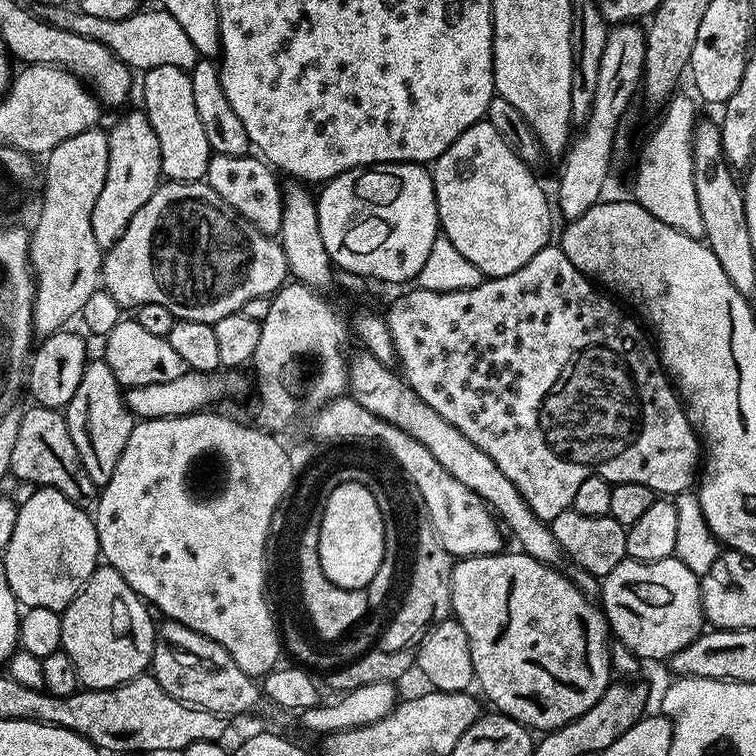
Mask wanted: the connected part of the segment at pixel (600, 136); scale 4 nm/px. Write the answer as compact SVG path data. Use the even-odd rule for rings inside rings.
M625 22L615 25L609 31L606 38L606 50L602 50L602 66L598 68L598 87L594 94L594 106L590 110L590 118L575 133L570 147L563 157L564 165L560 168L560 185L554 192L554 204L564 215L565 221L577 220L586 214L596 204L601 203L604 187L608 184L608 175L612 172L612 151L616 148L616 131L620 128L620 123L624 120L624 115L628 112L628 107L632 104L632 99L641 91L644 78L644 59L646 58L646 42L644 37L645 29L636 22Z

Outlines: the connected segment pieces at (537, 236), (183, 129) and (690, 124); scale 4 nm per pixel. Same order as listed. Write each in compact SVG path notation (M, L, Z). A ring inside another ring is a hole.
M487 119L470 126L470 130L462 130L462 134L458 134L456 141L431 165L430 171L436 195L436 209L440 219L440 232L446 238L450 238L450 242L454 242L454 250L458 250L458 254L462 254L462 258L467 258L469 262L474 262L474 266L478 266L478 270L485 278L514 274L514 270L522 270L522 266L526 266L526 262L530 262L530 258L534 258L534 254L538 254L538 250L549 247L551 240L548 239L552 236L552 212L554 216L549 193L548 196L544 193L543 186L536 181L536 176L532 173L535 171L529 165L524 164L522 158L518 158L518 154L514 154L514 150L506 142L506 138L502 138L502 134L498 134L498 130L494 130L494 126L490 126Z
M154 66L149 72L143 73L144 79L144 105L142 111L147 116L150 126L154 126L154 134L158 134L158 150L160 151L160 171L169 181L178 184L195 184L203 181L208 175L208 163L214 155L210 142L206 142L206 129L202 127L202 121L198 119L198 110L194 107L194 86L190 86L190 75L185 69L178 66Z
M673 95L663 109L664 117L656 124L656 129L648 136L640 161L636 164L636 181L632 184L631 195L658 222L666 222L674 230L695 240L704 234L702 210L698 208L698 190L694 190L694 154L692 139L698 123L697 101L688 96Z

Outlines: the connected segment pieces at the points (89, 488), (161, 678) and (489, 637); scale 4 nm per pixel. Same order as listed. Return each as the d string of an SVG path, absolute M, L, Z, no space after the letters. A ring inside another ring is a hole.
M39 406L25 407L24 417L15 439L14 454L10 457L11 475L20 480L42 488L58 490L74 506L86 513L95 513L100 501L101 489L90 482L90 474L86 474L86 466L82 466L82 458L78 454L78 446L74 446L74 438L70 438L68 422L63 411Z
M165 619L156 629L154 654L150 674L174 698L193 708L201 708L225 718L240 716L262 700L262 688L247 676L218 642L182 626L176 620Z
M504 550L495 556L466 556L457 559L452 565L451 615L460 623L462 630L466 630L466 638L470 638L470 658L474 662L475 683L478 688L480 684L481 690L484 691L485 697L483 696L483 699L485 701L488 699L496 707L493 709L497 713L508 716L529 729L543 734L566 726L570 722L574 722L574 718L586 714L586 710L590 710L590 706L594 706L594 702L598 702L598 698L602 698L602 694L607 690L609 684L613 683L610 629L603 611L595 603L592 605L588 601L591 599L580 589L575 579L568 577L567 580L562 573L556 572L560 570L557 570L553 565L538 562L534 558L524 555L523 551L515 551Z

